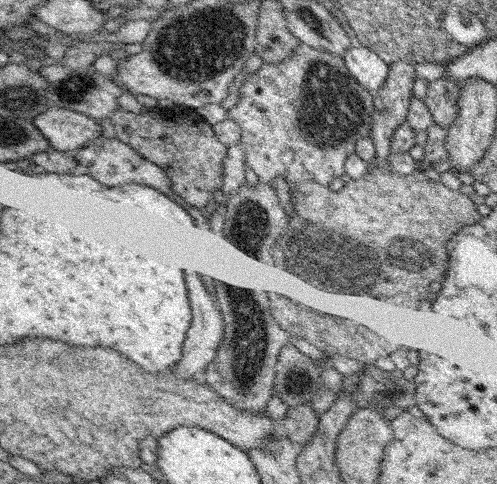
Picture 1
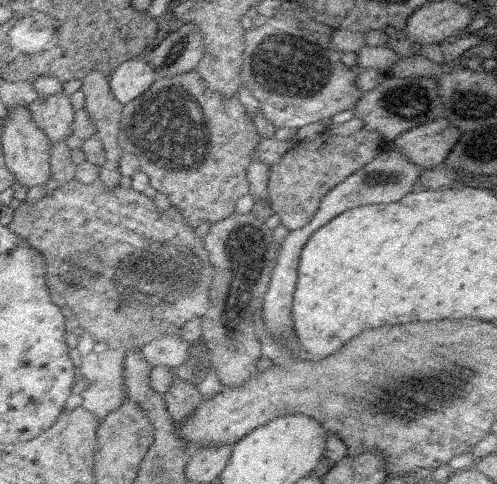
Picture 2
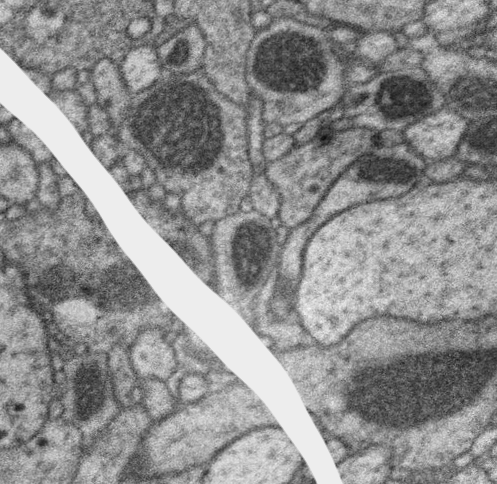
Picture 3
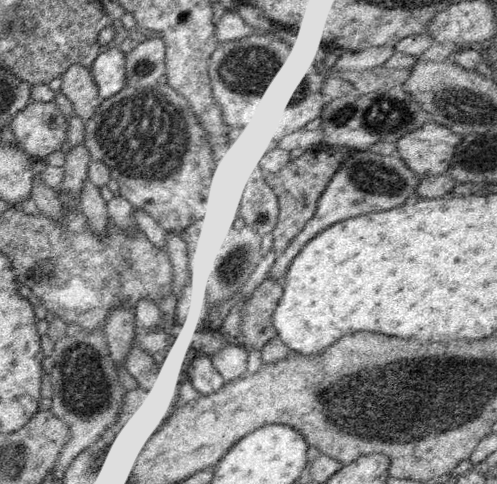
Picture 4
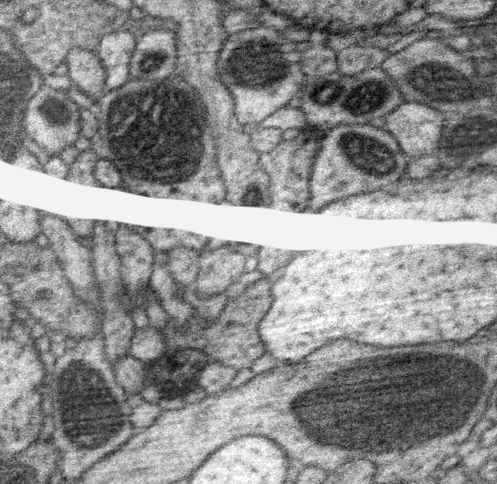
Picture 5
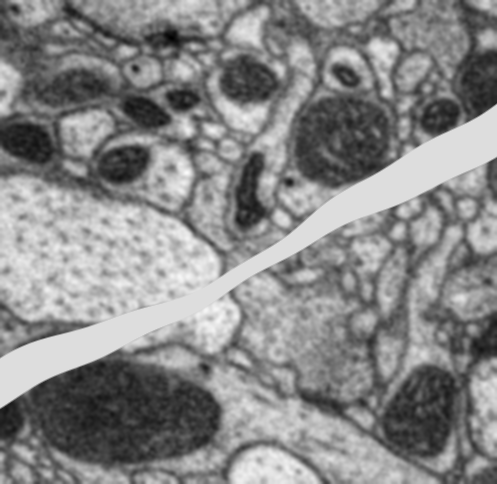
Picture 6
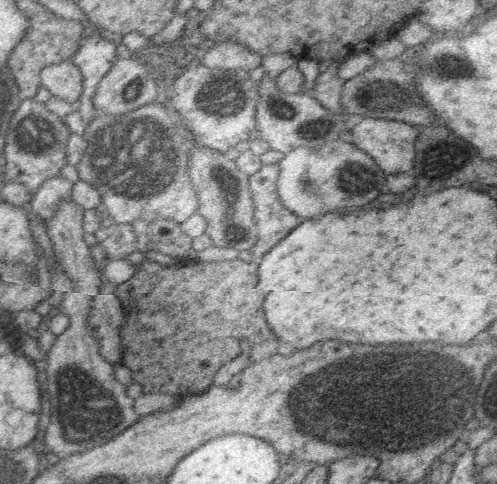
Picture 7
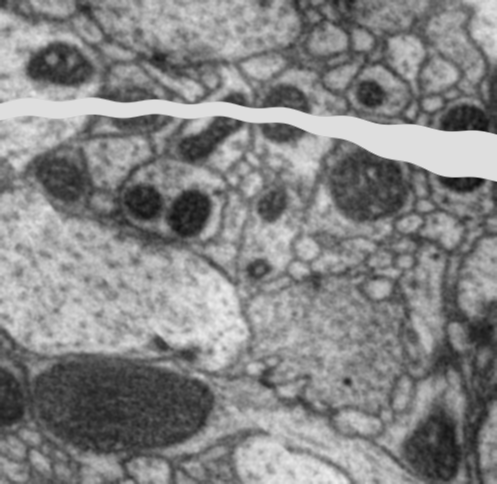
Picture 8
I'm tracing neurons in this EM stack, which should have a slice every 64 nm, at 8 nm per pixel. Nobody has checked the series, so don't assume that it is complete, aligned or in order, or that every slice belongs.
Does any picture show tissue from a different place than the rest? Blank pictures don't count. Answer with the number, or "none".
none

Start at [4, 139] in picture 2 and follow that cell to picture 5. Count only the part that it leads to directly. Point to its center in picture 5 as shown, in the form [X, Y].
[17, 217]

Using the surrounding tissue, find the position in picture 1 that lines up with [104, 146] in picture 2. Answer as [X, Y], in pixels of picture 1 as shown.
[394, 140]

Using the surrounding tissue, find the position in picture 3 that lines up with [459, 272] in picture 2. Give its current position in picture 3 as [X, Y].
[466, 267]

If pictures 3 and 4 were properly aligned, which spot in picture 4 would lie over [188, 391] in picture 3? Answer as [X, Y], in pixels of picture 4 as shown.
[209, 384]

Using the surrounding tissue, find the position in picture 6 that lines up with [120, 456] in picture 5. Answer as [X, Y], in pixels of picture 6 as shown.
[383, 459]

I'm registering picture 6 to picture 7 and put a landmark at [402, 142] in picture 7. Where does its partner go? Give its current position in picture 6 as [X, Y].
[78, 131]

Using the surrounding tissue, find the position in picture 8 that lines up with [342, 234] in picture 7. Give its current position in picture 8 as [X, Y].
[152, 265]

